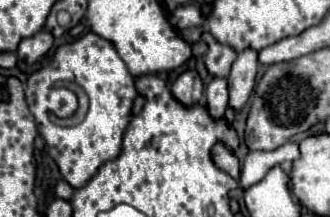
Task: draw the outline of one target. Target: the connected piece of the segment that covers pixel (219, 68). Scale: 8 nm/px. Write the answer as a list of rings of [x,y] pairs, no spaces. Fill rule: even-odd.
[[[213,42],[213,44],[209,46],[207,56],[205,56],[207,72],[209,72],[211,76],[217,76],[217,78],[227,78],[235,56],[237,56],[237,54],[235,54],[233,48],[229,48],[229,46],[225,46],[225,44],[219,44],[219,42]]]

